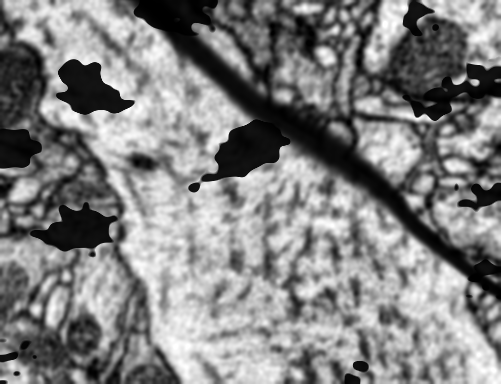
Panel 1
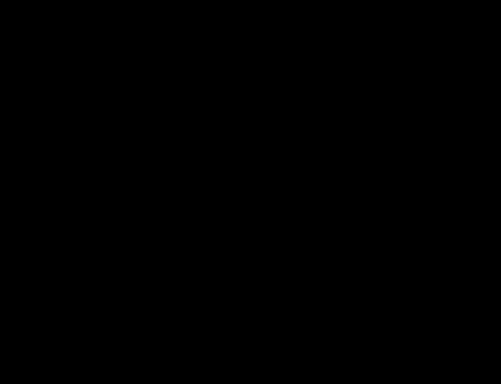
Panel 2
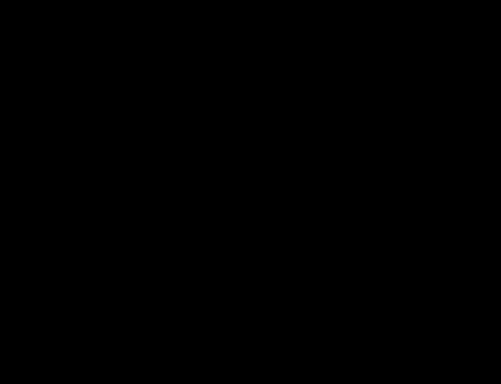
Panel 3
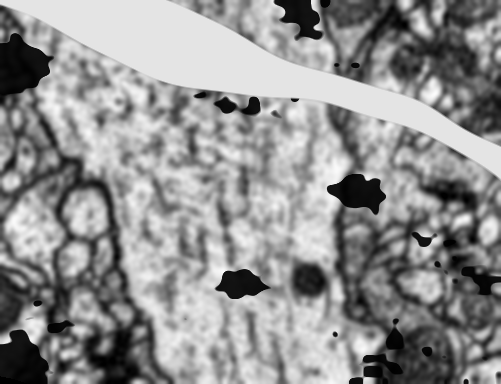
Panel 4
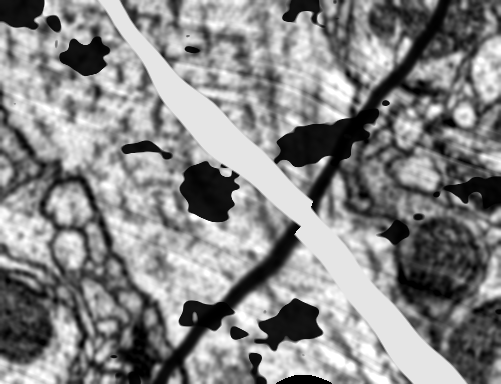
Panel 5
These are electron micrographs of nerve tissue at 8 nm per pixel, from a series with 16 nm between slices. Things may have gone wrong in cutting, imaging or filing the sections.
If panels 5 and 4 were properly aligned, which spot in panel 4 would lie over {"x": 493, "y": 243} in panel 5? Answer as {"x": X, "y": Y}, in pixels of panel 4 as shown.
{"x": 470, "y": 359}

